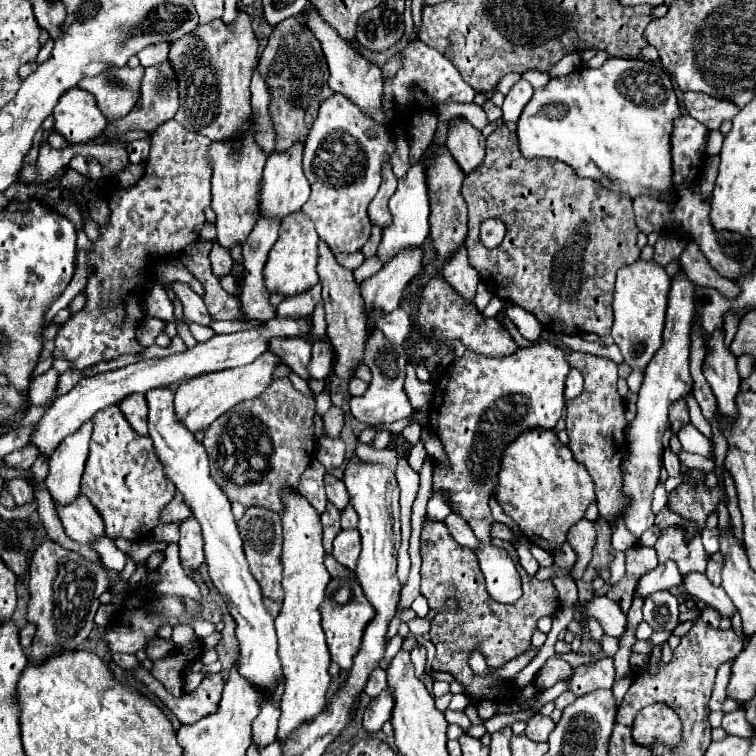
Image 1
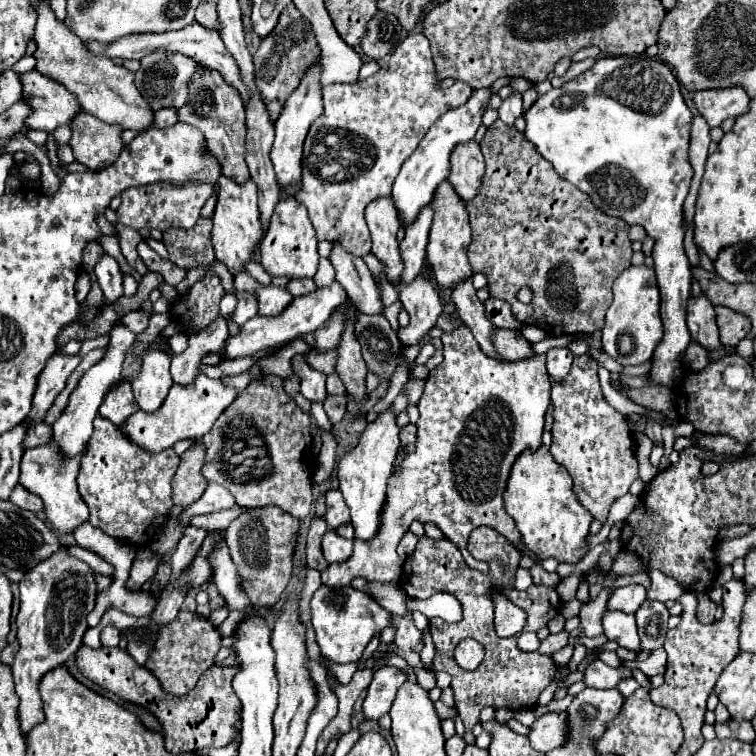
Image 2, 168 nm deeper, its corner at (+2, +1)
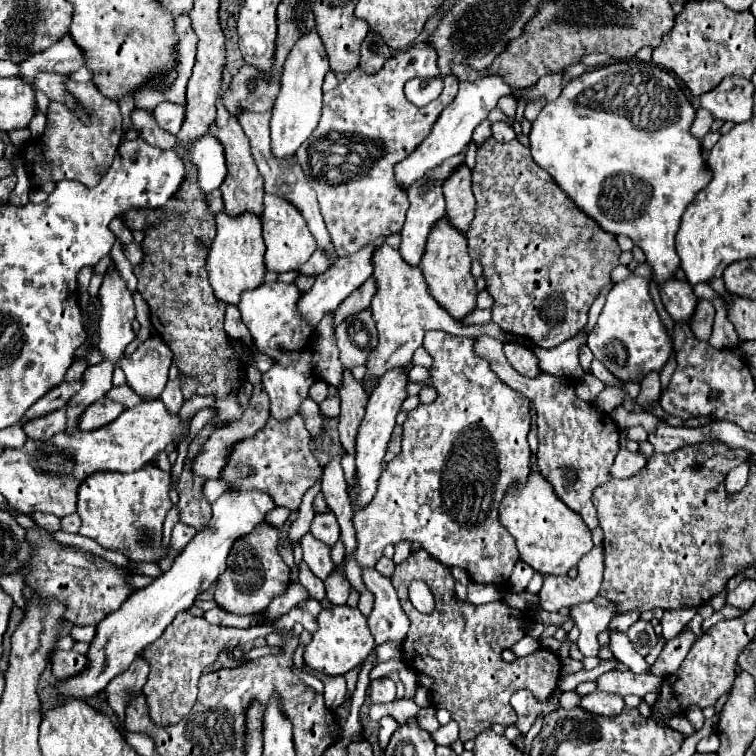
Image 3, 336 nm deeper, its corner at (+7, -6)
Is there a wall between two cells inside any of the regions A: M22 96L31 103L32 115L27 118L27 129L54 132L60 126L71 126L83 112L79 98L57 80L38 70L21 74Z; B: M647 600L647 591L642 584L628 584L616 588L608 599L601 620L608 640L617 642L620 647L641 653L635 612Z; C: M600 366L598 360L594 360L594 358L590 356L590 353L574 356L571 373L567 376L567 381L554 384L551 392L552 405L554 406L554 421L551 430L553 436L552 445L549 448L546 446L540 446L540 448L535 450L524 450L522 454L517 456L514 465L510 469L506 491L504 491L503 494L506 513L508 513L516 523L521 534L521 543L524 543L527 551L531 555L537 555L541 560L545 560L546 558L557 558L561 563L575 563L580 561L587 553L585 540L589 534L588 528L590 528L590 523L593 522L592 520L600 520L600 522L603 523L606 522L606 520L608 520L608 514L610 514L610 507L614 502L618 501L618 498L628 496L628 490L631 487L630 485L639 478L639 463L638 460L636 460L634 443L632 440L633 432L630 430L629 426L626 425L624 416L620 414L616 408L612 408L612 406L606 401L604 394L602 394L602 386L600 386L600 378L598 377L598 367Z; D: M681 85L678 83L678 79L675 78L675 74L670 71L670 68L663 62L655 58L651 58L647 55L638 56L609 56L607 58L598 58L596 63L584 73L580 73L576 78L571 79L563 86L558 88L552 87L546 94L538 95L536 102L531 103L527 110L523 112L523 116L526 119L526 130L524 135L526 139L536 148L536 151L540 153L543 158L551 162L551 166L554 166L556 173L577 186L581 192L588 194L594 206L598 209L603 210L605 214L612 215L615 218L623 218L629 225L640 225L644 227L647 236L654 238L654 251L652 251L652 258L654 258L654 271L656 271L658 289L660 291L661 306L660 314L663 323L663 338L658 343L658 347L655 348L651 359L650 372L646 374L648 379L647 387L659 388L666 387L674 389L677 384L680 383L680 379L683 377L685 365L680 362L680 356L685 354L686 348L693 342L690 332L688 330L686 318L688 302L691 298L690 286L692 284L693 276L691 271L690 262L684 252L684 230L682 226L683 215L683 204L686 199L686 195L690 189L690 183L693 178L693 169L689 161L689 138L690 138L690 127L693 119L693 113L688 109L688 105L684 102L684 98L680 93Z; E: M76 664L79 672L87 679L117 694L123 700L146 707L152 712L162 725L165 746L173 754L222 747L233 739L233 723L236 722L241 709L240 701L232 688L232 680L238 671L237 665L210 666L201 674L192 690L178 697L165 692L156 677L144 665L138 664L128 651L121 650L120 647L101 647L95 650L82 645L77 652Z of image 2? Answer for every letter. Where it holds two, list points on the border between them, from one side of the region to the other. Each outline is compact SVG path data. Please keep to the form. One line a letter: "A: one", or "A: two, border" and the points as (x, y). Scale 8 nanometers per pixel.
A: one
B: two, border (606, 609), (620, 609), (626, 613), (634, 614)
C: two, border (549, 448), (551, 455), (571, 477), (575, 495), (595, 519)
D: one
E: one

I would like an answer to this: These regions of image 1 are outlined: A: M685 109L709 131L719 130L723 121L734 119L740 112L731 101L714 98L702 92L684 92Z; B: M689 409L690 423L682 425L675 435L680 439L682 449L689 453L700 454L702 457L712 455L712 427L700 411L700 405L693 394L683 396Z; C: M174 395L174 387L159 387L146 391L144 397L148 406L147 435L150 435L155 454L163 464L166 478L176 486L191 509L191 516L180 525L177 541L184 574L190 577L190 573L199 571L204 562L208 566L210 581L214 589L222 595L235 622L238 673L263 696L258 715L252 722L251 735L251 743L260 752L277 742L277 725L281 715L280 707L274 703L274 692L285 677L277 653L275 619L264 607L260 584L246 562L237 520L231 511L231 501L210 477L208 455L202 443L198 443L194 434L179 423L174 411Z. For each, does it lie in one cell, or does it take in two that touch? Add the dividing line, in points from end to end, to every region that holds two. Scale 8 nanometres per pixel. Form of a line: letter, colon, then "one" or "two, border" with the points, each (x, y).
A: one
B: two, border (691, 421), (691, 424), (711, 443)
C: two, border (191, 516), (200, 527), (203, 540), (202, 552), (205, 561)

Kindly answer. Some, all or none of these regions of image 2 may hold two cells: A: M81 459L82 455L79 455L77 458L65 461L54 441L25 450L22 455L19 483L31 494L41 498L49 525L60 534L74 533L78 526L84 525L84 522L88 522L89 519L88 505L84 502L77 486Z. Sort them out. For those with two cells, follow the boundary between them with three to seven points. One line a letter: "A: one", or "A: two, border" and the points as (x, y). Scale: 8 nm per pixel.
A: one

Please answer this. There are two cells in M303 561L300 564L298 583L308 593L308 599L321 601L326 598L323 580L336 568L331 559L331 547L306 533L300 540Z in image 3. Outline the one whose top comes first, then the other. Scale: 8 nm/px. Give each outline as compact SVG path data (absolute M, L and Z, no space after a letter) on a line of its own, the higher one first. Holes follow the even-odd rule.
M306 533L300 540L301 549L303 550L303 561L307 565L308 570L315 575L316 578L325 580L331 572L336 568L333 566L331 559L331 547L323 544L319 539Z
M304 562L300 564L298 583L303 586L304 590L308 593L308 599L315 599L321 601L326 598L325 586L322 579L318 579L308 570Z

